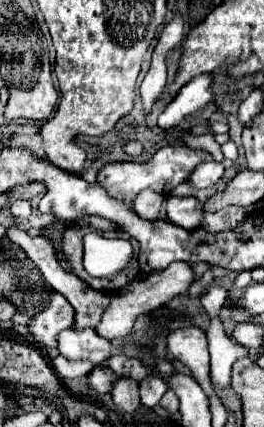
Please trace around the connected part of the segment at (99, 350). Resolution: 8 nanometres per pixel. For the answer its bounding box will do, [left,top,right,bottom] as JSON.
[58,327,114,367]

